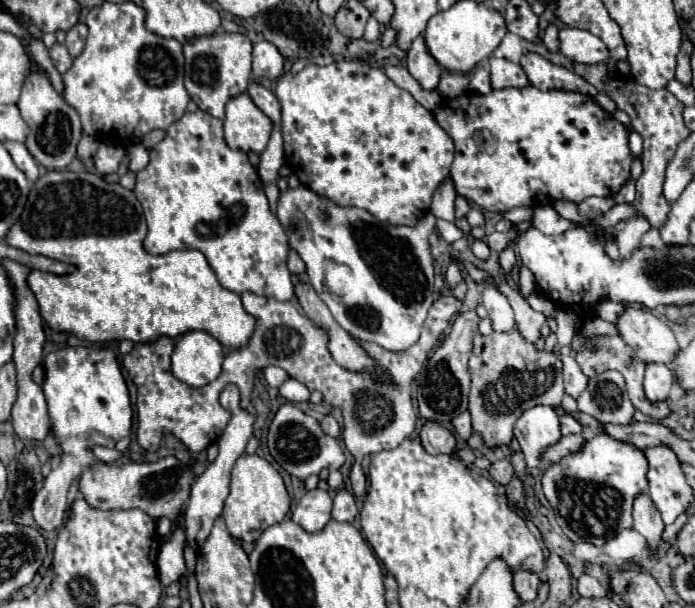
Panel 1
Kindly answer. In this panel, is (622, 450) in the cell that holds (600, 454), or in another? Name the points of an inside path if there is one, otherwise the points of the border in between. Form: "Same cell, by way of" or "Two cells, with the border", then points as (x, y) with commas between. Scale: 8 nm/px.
Same cell, by way of (613, 456)

